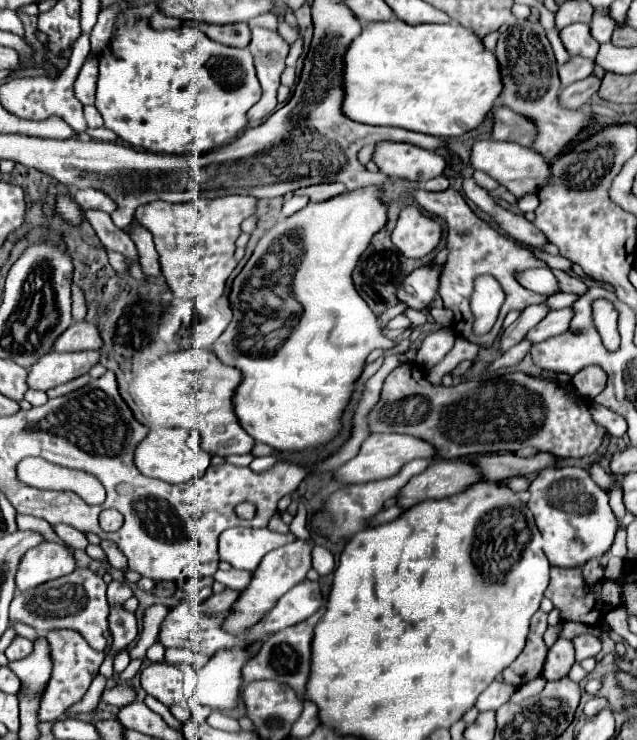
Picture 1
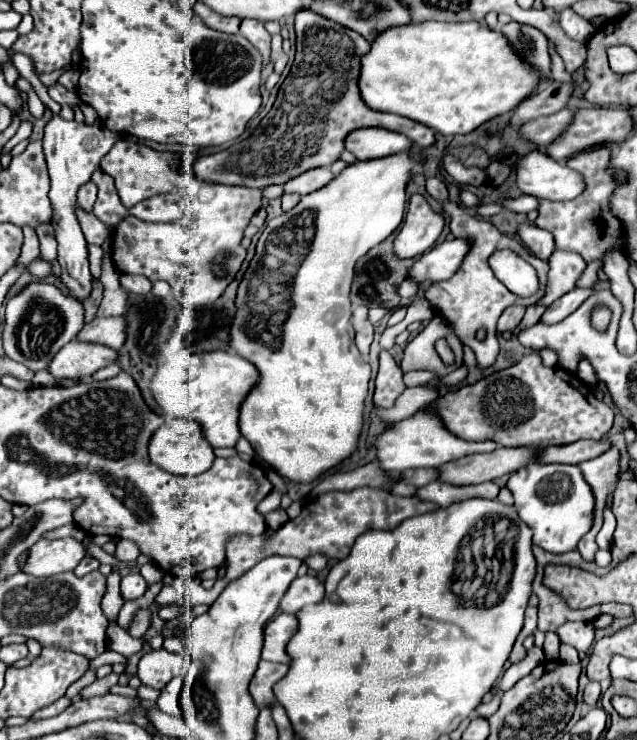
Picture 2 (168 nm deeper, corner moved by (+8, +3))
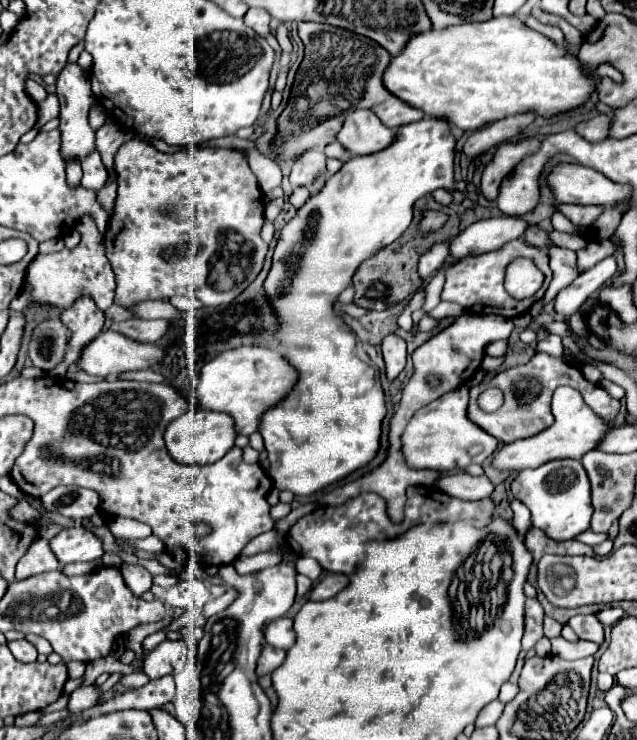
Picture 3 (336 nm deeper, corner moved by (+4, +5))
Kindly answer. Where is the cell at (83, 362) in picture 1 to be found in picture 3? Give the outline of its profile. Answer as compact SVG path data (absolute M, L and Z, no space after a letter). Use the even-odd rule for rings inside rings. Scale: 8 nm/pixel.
M105 329L103 333L99 333L93 341L89 341L83 351L81 351L81 357L77 359L77 369L79 371L85 371L89 375L95 375L95 377L107 377L107 375L119 375L123 371L131 371L131 369L145 369L145 367L151 367L153 363L161 361L163 359L163 349L157 347L157 345L149 345L149 343L137 343L121 333L115 333L115 331L109 331Z

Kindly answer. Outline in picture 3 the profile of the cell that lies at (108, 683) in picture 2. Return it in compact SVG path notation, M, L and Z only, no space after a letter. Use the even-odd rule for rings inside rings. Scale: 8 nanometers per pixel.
M93 683L93 685L89 685L89 687L75 689L75 691L73 691L73 697L69 699L69 705L67 705L67 707L69 707L71 715L77 715L77 713L93 707L95 703L99 703L99 699L101 699L101 691L99 691L99 687Z

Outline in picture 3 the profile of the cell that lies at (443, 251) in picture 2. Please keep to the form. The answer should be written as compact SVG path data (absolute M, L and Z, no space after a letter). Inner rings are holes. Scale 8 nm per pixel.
M495 217L477 221L451 241L449 257L453 261L461 261L465 257L499 249L503 243L521 237L525 229L527 223L521 217Z

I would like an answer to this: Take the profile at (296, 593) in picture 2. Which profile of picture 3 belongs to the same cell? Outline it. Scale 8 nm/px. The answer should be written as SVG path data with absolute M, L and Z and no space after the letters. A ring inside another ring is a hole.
M329 573L313 585L313 589L307 593L307 599L309 601L325 601L325 599L333 597L335 593L339 593L347 585L347 581L349 579L343 573Z

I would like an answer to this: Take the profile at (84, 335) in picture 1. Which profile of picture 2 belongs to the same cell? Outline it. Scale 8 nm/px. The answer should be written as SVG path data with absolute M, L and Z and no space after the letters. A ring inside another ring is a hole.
M95 317L81 329L77 339L121 349L125 345L125 321L121 317Z

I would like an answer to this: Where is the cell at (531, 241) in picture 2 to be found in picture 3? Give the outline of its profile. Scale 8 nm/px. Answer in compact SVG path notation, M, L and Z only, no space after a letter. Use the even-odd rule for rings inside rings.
M551 245L549 247L549 267L553 271L553 281L549 285L549 289L545 291L541 303L547 305L549 301L555 299L555 295L571 285L571 281L577 277L577 269L575 269L575 251L569 251L569 249L563 249L563 247L557 247L557 245Z

